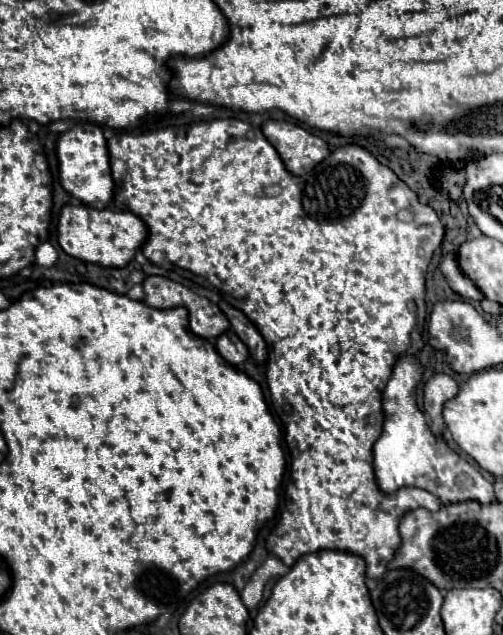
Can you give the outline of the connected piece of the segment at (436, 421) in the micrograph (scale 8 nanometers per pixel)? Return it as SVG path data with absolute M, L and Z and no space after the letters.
M435 373L427 383L425 383L425 399L423 399L423 409L431 421L431 429L435 435L441 433L443 427L443 417L441 417L441 409L443 403L451 397L455 397L455 393L459 391L457 383L453 381L453 377L449 377L447 373Z

